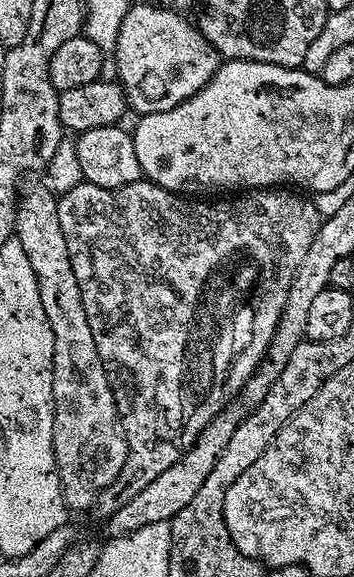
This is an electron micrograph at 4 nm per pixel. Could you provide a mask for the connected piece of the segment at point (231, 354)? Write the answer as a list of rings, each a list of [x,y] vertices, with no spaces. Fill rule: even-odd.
[[[141,177],[137,183],[127,183],[118,189],[102,189],[93,183],[81,181],[77,187],[71,187],[57,198],[58,225],[62,227],[62,237],[66,239],[66,249],[74,277],[78,280],[78,289],[82,289],[86,321],[90,325],[98,357],[108,374],[116,413],[120,416],[120,429],[128,446],[128,456],[122,471],[118,477],[114,477],[114,481],[110,481],[110,485],[106,485],[106,489],[102,489],[102,493],[98,493],[95,514],[107,517],[122,509],[122,505],[142,493],[142,489],[146,489],[146,485],[150,485],[158,473],[166,473],[170,465],[178,462],[185,450],[195,443],[202,429],[210,425],[212,418],[239,396],[241,388],[268,354],[278,317],[282,315],[282,305],[286,303],[290,281],[294,281],[294,273],[298,273],[298,265],[302,265],[302,257],[306,257],[306,249],[310,249],[310,241],[314,241],[314,233],[318,233],[322,222],[319,209],[310,200],[303,199],[308,197],[300,195],[291,195],[288,189],[248,189],[231,197],[216,197],[213,203],[203,203],[196,199],[200,197],[185,197],[167,191]]]

